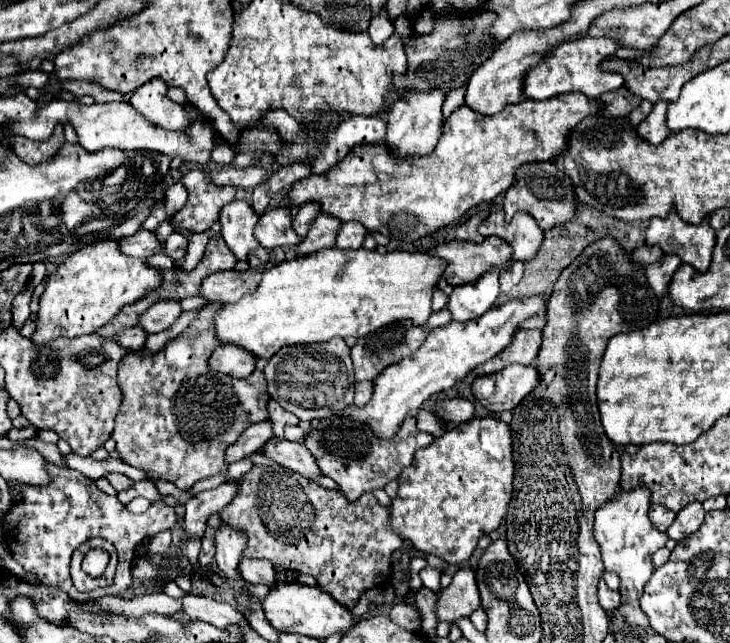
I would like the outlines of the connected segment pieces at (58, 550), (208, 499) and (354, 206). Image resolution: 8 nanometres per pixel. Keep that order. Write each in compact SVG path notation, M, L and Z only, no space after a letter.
M45 463L45 469L49 473L47 485L37 487L29 483L9 481L9 485L21 497L3 517L3 537L13 559L27 573L33 573L39 583L65 591L73 601L87 601L91 597L87 593L79 593L71 581L71 553L83 541L91 537L101 537L111 541L119 551L119 571L115 575L115 583L111 587L105 587L105 591L107 595L121 595L131 585L131 563L135 557L135 545L155 537L159 531L171 529L179 519L175 509L165 505L163 501L155 501L145 513L135 515L129 513L115 495L101 493L95 487L95 481L85 477L83 473L69 467L59 467L55 463Z
M223 483L217 489L203 491L191 497L185 503L185 519L183 519L185 533L191 537L203 537L209 515L221 511L221 507L225 507L233 499L233 495L237 495L237 487L231 483Z
M565 93L551 99L535 101L523 99L521 103L507 105L497 115L481 115L467 105L461 105L443 125L443 135L437 143L437 149L425 159L413 159L413 163L393 163L389 151L383 143L359 145L343 161L331 167L323 175L309 175L303 181L297 181L289 193L291 203L301 205L305 201L321 203L321 213L333 215L341 221L361 221L367 231L379 231L387 237L401 241L417 241L419 237L431 235L441 227L459 221L471 207L481 201L493 201L497 195L505 193L515 185L515 173L521 165L533 161L547 161L561 155L569 147L569 133L591 115L599 115L605 109L597 99L589 99L581 93Z

